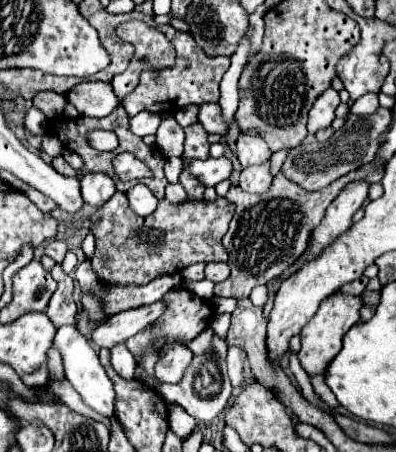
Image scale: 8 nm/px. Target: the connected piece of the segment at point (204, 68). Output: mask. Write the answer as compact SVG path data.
M156 25L156 29L160 29L168 41L176 47L176 67L174 69L164 69L160 71L160 77L158 79L152 79L152 73L150 71L142 71L140 75L140 83L138 87L126 95L122 99L122 105L126 107L126 113L132 117L140 111L150 111L150 113L164 113L168 111L168 103L170 103L170 111L178 111L186 105L200 105L200 103L214 103L220 99L220 91L218 91L218 85L220 85L220 79L222 75L228 71L230 67L230 59L228 57L206 57L206 53L196 45L196 41L192 39L190 33L182 33L182 31L176 31L174 27L170 25Z

